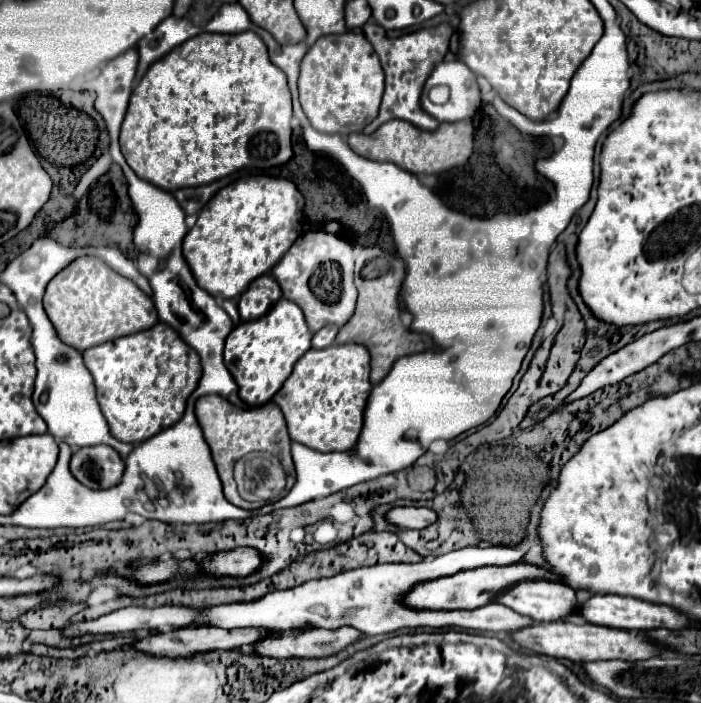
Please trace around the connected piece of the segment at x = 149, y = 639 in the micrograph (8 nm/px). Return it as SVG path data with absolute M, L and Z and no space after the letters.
M199 626L199 628L181 628L181 630L171 630L171 632L161 632L155 636L145 636L141 638L135 646L145 652L155 652L155 656L193 656L195 652L209 652L209 650L233 650L241 646L255 644L259 640L265 640L273 630L267 628L215 628L215 626Z

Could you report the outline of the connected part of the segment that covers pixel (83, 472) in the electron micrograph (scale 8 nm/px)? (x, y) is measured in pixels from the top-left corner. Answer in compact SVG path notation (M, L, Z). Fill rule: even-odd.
M107 446L79 448L71 458L71 474L87 488L101 490L119 484L125 464L121 456Z

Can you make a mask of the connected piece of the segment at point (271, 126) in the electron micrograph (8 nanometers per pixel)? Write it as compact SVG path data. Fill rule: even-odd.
M241 32L241 34L199 34L185 44L177 46L173 52L157 60L147 74L141 78L141 82L135 86L127 116L123 120L121 128L121 152L127 160L127 164L133 168L135 174L139 174L141 180L147 180L149 184L155 184L157 188L163 188L167 192L175 192L179 188L193 188L193 186L205 186L211 184L213 180L225 178L241 168L273 168L285 164L293 156L293 146L291 146L291 92L287 86L287 76L271 64L267 46L255 32Z

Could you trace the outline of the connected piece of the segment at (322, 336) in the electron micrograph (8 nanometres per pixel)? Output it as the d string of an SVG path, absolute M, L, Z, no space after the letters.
M325 326L319 332L315 332L313 334L313 348L327 348L327 346L331 346L335 342L337 332L339 332L337 326Z

